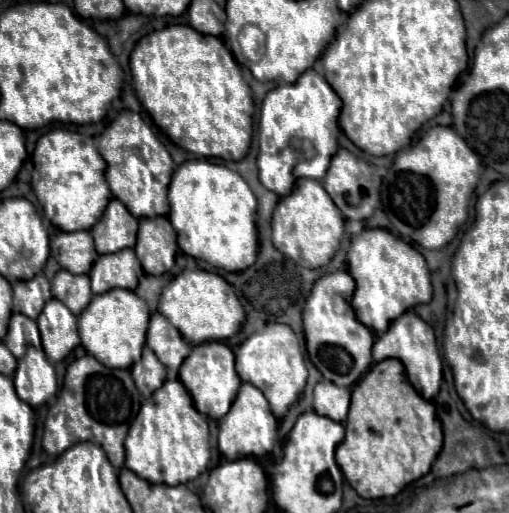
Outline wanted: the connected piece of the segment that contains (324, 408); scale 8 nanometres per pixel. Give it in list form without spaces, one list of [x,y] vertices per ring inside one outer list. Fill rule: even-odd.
[[[321,380],[315,386],[313,408],[317,414],[329,416],[331,420],[337,420],[337,422],[345,422],[349,400],[351,400],[351,392],[347,388],[341,388],[329,380]]]

